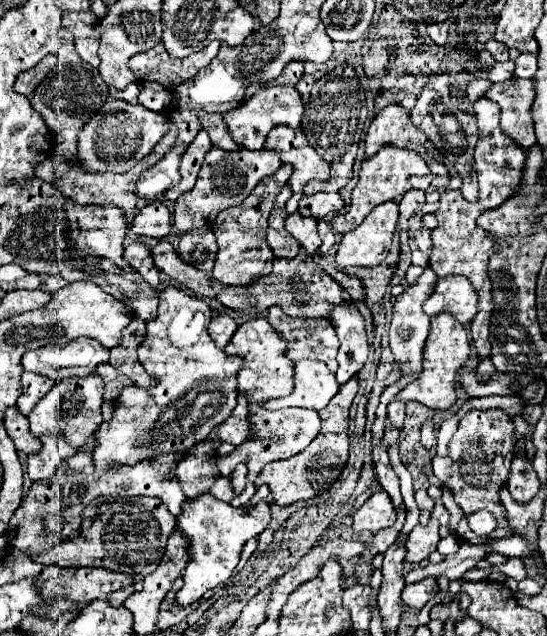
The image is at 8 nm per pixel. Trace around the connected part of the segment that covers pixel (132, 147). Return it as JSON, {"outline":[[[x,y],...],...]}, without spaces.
{"outline":[[[110,99],[100,107],[100,111],[96,115],[92,115],[92,119],[78,133],[76,161],[82,165],[84,171],[90,171],[90,173],[106,173],[106,171],[116,173],[114,165],[118,161],[146,157],[148,153],[152,153],[156,143],[166,133],[168,133],[168,125],[166,125],[166,117],[162,113],[148,111],[146,107],[142,107],[138,103],[132,105],[126,101]]]}

